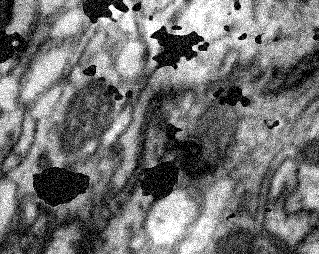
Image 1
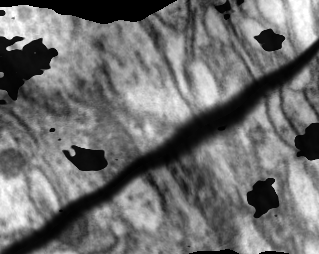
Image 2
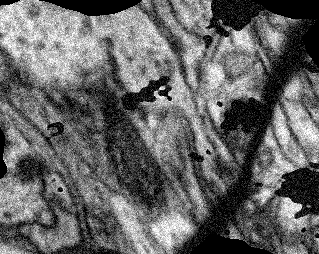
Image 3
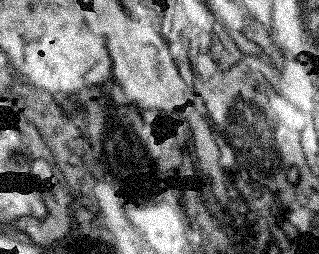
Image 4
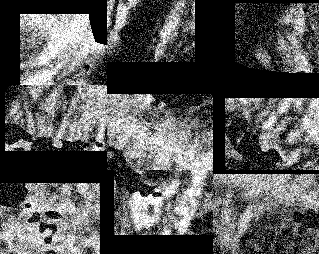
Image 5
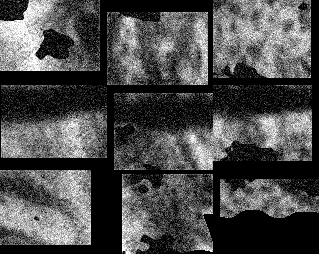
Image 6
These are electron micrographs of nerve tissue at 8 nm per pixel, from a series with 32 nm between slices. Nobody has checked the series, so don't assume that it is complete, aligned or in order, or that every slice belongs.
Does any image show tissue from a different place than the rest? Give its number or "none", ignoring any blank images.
6

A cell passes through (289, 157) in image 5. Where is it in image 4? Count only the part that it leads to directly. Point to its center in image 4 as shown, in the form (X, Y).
(56, 227)

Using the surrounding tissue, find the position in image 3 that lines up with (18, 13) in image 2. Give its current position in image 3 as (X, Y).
(26, 10)

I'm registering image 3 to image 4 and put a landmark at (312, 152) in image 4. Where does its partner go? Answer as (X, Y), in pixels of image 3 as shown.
(286, 137)

